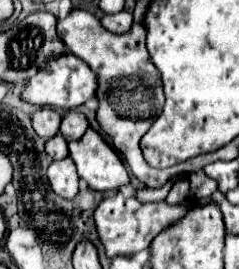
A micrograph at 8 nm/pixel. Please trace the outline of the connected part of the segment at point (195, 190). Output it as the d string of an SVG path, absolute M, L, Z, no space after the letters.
M203 169L190 173L190 197L194 200L207 198L218 189L217 181L209 178Z

